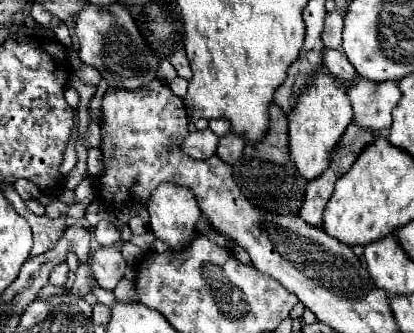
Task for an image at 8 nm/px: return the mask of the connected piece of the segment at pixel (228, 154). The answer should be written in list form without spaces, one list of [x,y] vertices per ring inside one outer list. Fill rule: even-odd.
[[[231,133],[231,135],[225,135],[225,137],[219,139],[217,155],[219,155],[225,163],[233,165],[233,163],[237,163],[237,161],[241,159],[241,155],[243,155],[243,147],[245,147],[243,139],[241,139],[239,135]]]

